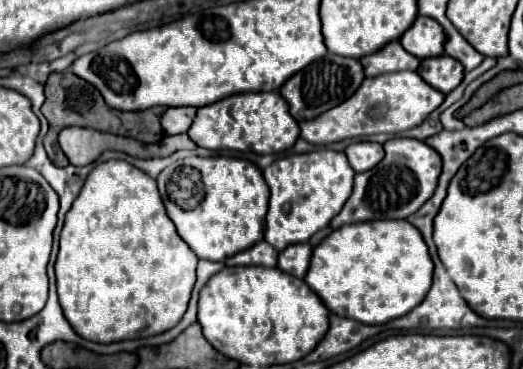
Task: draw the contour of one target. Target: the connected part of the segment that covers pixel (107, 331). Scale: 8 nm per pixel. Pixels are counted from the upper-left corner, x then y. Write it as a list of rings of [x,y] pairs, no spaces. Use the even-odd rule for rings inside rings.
[[[127,161],[99,163],[85,181],[81,195],[73,201],[61,231],[59,255],[55,263],[57,293],[65,319],[83,339],[111,343],[159,335],[175,327],[189,303],[195,285],[197,255],[175,231],[169,219],[157,183]]]

